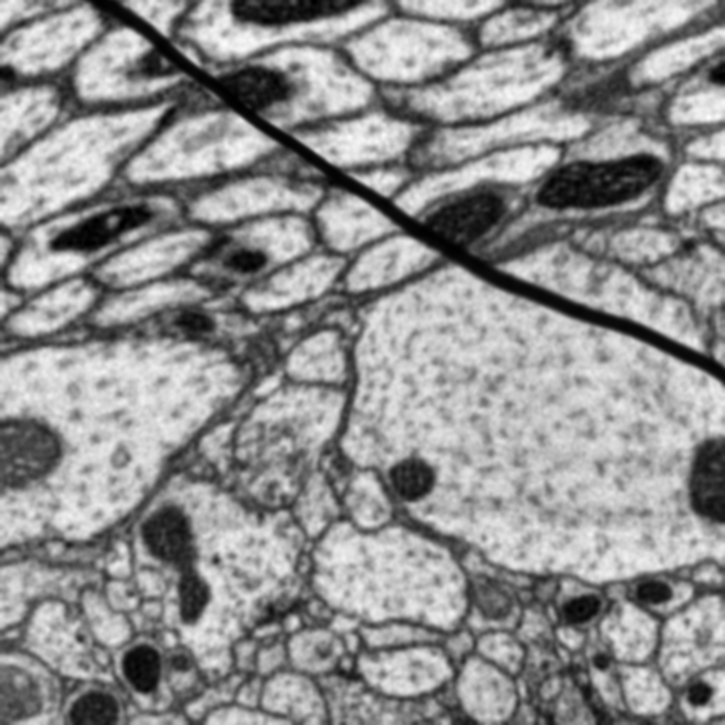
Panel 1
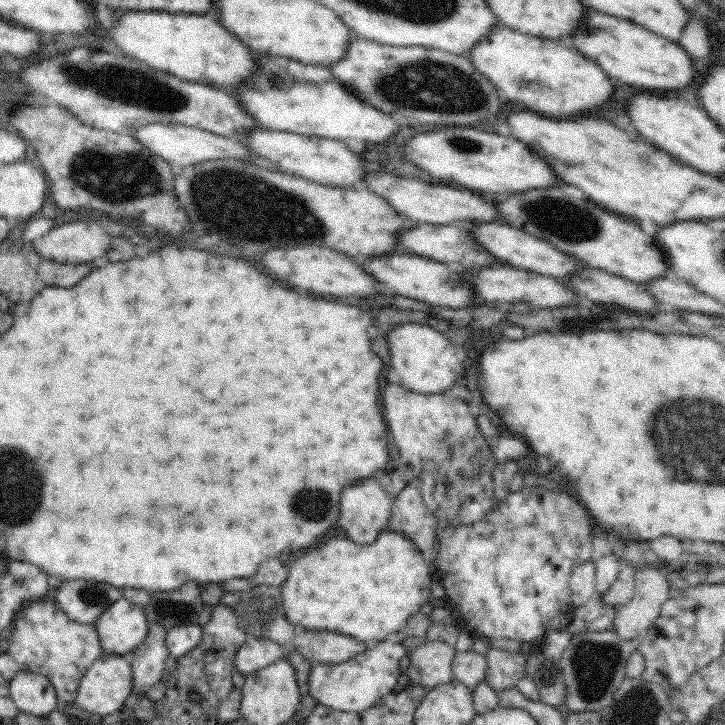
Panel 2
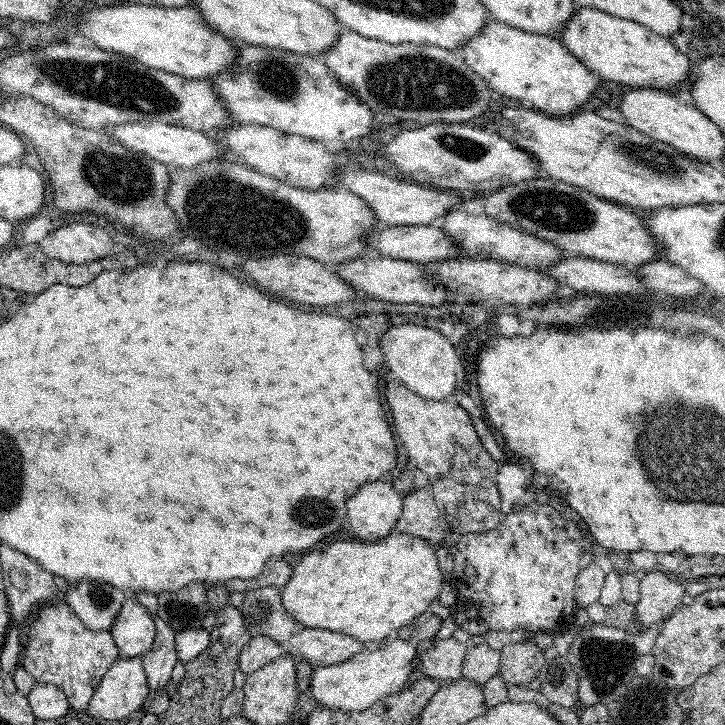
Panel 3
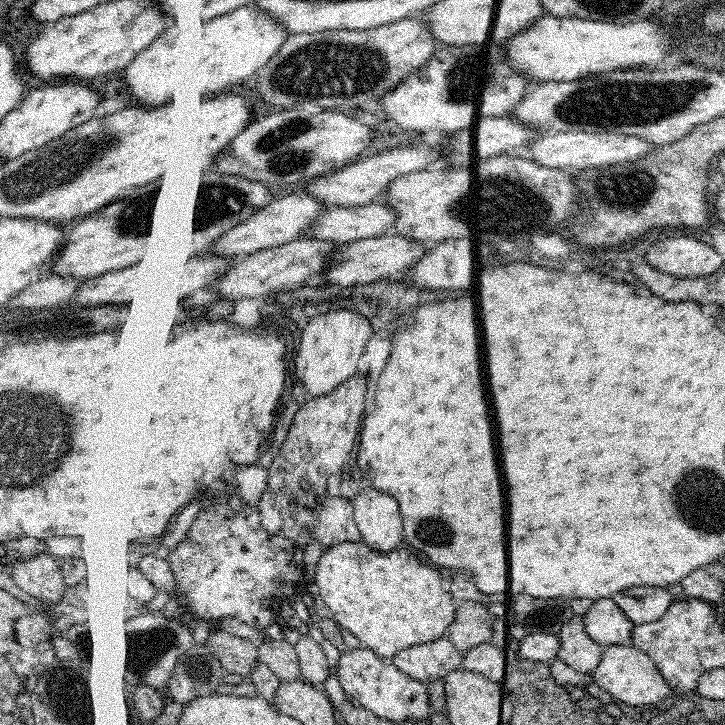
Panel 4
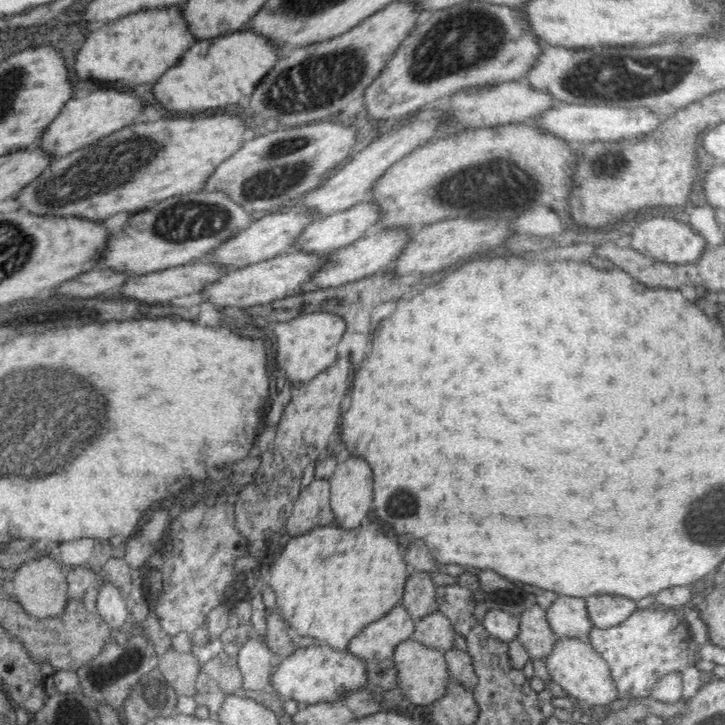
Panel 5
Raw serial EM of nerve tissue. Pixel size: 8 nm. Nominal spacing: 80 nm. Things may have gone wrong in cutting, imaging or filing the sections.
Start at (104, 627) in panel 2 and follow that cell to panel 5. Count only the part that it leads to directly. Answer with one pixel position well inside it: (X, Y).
(568, 617)

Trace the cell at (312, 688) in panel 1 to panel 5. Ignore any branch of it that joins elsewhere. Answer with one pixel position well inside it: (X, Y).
(245, 716)

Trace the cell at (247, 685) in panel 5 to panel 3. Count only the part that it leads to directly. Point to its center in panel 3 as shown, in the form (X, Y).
(443, 664)

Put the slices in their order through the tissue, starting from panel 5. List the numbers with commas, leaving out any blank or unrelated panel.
5, 4, 3, 2, 1

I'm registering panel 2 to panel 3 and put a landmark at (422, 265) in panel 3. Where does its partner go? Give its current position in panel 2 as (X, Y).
(431, 262)

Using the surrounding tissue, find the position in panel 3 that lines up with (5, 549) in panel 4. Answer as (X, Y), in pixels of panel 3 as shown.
(699, 564)

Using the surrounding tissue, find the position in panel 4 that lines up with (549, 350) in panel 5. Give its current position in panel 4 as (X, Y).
(535, 364)

